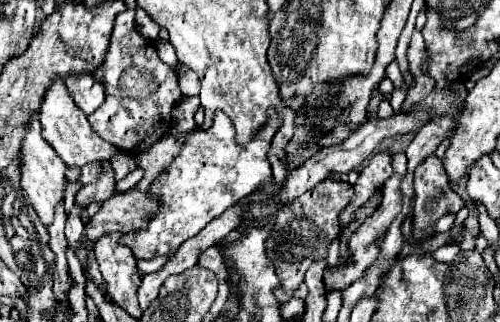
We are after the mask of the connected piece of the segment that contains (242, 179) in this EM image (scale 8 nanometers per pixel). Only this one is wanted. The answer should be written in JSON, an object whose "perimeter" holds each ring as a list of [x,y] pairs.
{"perimeter":[[[217,113],[211,129],[197,129],[197,133],[189,137],[181,153],[167,167],[167,173],[161,173],[157,181],[151,183],[149,189],[161,193],[161,207],[159,213],[149,221],[149,227],[145,231],[135,231],[133,235],[121,235],[119,243],[131,247],[137,259],[175,255],[183,241],[197,235],[217,215],[225,213],[229,207],[237,205],[241,199],[255,193],[259,187],[267,185],[273,179],[267,151],[279,125],[281,119],[277,119],[275,115],[273,121],[269,119],[269,123],[265,123],[257,137],[243,147],[235,143],[233,121],[225,113]]]}

